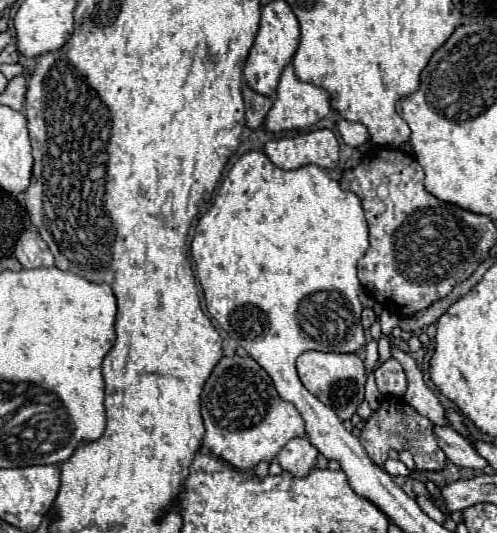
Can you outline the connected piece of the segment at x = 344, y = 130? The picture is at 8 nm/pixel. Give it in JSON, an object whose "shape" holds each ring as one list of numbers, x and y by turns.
{"shape":[[340,119,336,123,340,135,342,135,342,141,348,145,348,147,362,147,366,143,370,143,370,133,368,129,362,125,362,123,352,123,352,121,346,121,346,119]]}

